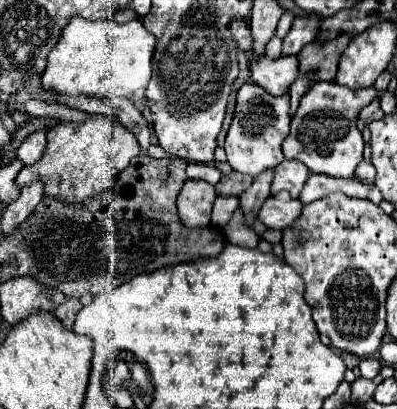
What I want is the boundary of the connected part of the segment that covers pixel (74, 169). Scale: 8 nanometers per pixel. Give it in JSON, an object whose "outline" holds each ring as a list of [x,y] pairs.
{"outline":[[[92,116],[82,124],[76,122],[62,122],[60,126],[56,126],[54,130],[48,132],[48,146],[44,156],[32,164],[32,166],[24,166],[18,176],[16,176],[16,186],[24,188],[34,180],[40,180],[44,184],[44,196],[52,198],[52,200],[60,200],[66,204],[78,204],[86,198],[110,192],[118,180],[118,174],[130,164],[130,160],[134,156],[140,154],[140,146],[134,146],[134,134],[130,130],[126,130],[120,122],[110,122],[108,116]]]}

